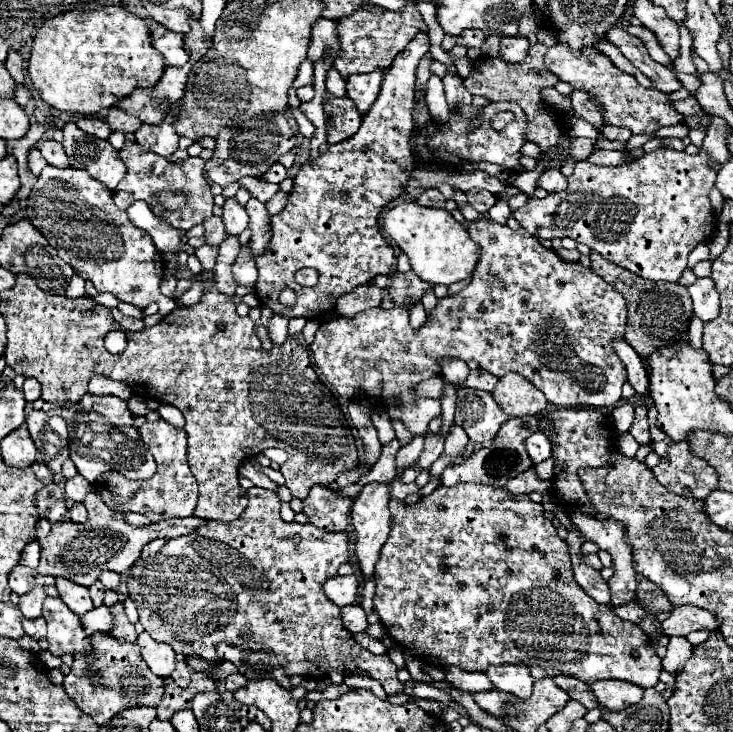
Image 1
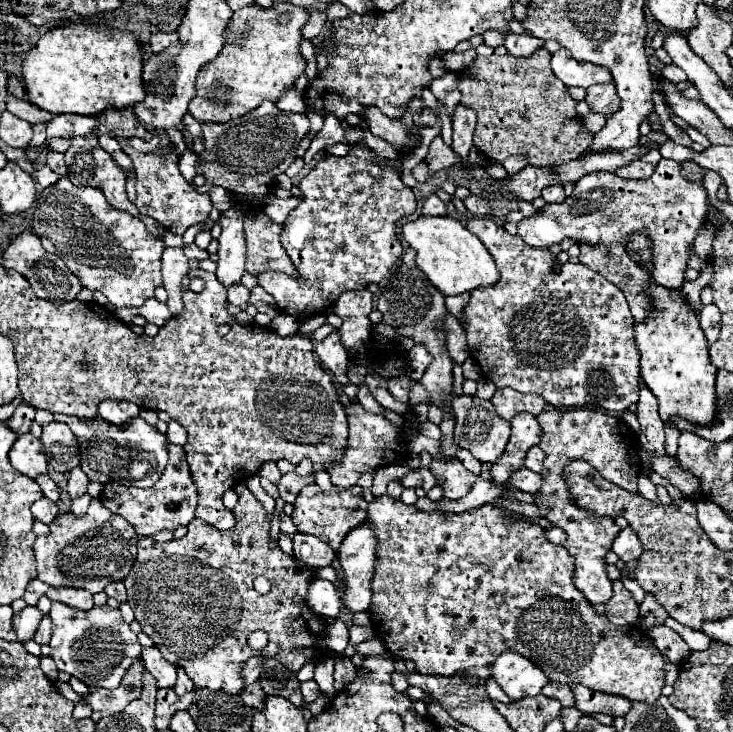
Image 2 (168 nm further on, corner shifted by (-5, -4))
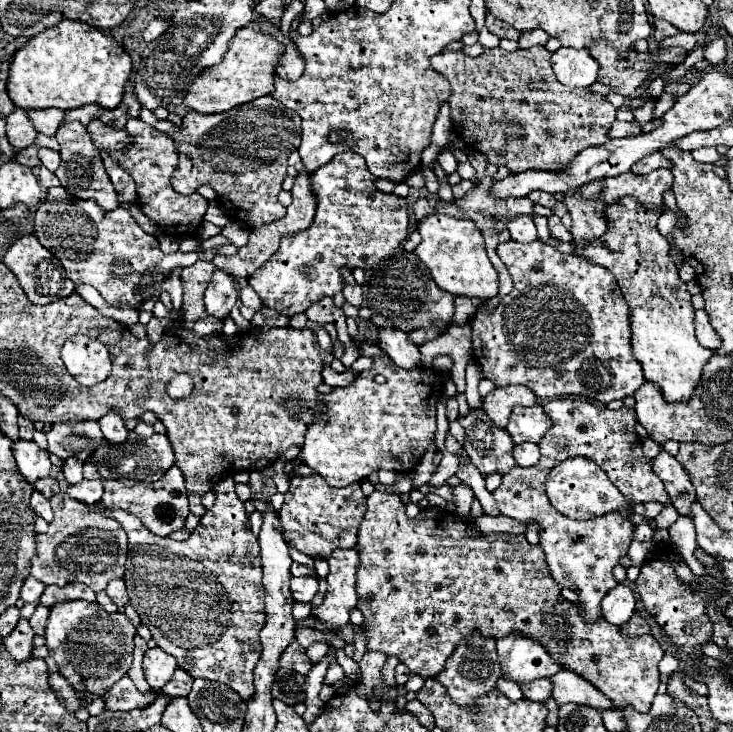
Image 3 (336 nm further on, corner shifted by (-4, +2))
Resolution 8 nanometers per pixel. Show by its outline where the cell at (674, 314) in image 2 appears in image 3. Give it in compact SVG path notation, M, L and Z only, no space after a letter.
M632 196L604 208L608 230L582 250L582 258L608 268L630 308L632 354L644 370L644 378L658 382L666 402L688 400L702 376L702 366L712 352L700 346L694 334L694 308L686 284L678 276L678 268L670 256L668 240L658 232L656 220L664 208L648 210Z

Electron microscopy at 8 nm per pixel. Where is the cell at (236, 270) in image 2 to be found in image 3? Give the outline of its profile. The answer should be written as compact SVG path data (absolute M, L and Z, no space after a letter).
M216 270L204 294L206 314L214 318L226 318L236 302L238 302L236 280L230 278L224 270Z

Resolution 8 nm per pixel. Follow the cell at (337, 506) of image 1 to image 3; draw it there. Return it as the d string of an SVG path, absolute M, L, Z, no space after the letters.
M316 472L306 478L302 476L290 478L290 490L286 492L286 500L278 512L284 528L284 538L288 540L288 544L308 554L310 558L324 558L324 560L328 560L336 548L356 548L356 530L364 514L366 514L366 496L360 490L358 482L342 490L334 490Z

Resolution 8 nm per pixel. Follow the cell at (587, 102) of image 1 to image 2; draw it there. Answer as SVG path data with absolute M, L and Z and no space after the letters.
M615 84L589 86L585 102L595 114L603 114L603 116L615 114L615 108L619 108L619 96L615 92Z

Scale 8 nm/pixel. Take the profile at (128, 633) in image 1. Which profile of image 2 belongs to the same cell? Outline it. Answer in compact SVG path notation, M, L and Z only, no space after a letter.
M53 602L49 616L53 620L53 634L49 642L53 650L51 658L59 670L83 680L89 688L117 688L127 668L135 658L141 656L137 634L131 632L129 624L121 618L121 612L117 608L105 604L101 608L95 606L93 610L85 612Z

